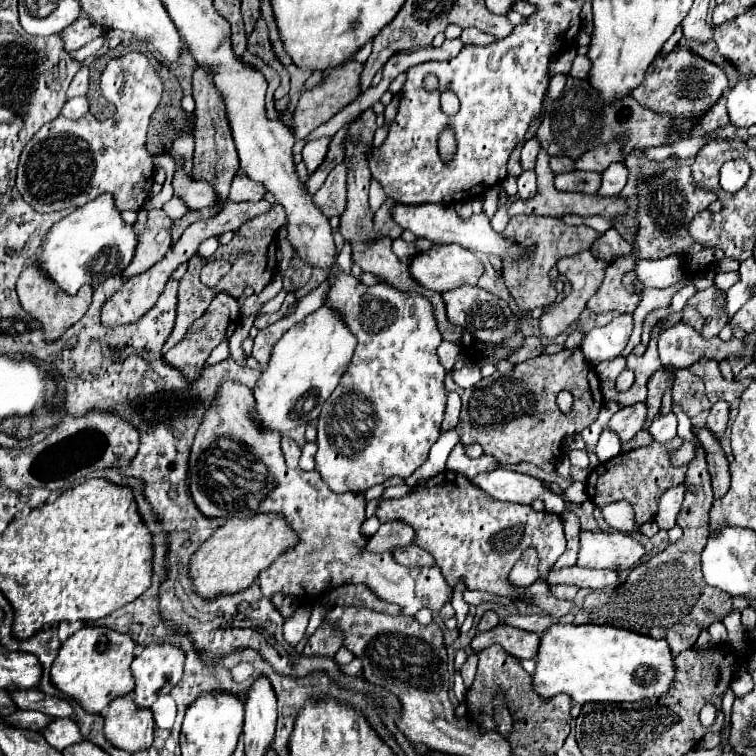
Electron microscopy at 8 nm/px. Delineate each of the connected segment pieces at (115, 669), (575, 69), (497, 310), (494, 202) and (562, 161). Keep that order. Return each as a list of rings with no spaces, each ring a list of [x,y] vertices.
[[[81,627],[61,645],[51,665],[51,683],[61,693],[75,699],[85,711],[99,715],[113,699],[133,693],[133,675],[129,669],[133,649],[135,643],[129,635],[103,627]]]
[[[579,55],[579,57],[575,57],[575,61],[573,61],[573,67],[571,67],[571,71],[569,71],[569,75],[571,77],[587,77],[587,73],[589,73],[589,69],[591,69],[591,61],[589,61],[589,57],[587,55]]]
[[[465,285],[465,287],[457,287],[453,291],[445,291],[443,293],[443,301],[445,301],[445,309],[447,309],[447,319],[453,325],[459,325],[465,331],[473,333],[473,337],[477,337],[479,341],[497,345],[505,337],[509,337],[509,335],[519,331],[519,321],[511,313],[509,305],[503,299],[491,295],[489,291],[485,291],[485,289],[477,287],[477,285],[473,285],[473,287]]]
[[[499,185],[493,187],[491,191],[485,191],[485,203],[483,203],[483,213],[487,217],[493,217],[499,205]]]
[[[551,157],[551,161],[549,161],[549,165],[551,165],[551,169],[553,169],[553,173],[555,175],[559,175],[559,173],[567,173],[567,171],[575,171],[573,169],[573,161],[571,159],[565,159],[565,157]]]

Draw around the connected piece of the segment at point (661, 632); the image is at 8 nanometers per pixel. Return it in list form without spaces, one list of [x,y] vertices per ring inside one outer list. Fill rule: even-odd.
[[[699,447],[695,461],[689,463],[685,483],[689,483],[689,491],[677,515],[677,525],[685,531],[683,537],[669,545],[663,553],[651,557],[647,563],[631,569],[627,581],[619,587],[589,593],[583,601],[583,607],[575,615],[575,623],[613,625],[655,639],[663,637],[673,641],[669,649],[673,655],[677,655],[685,649],[691,649],[703,629],[715,621],[723,621],[725,615],[733,611],[731,597],[709,587],[701,573],[701,551],[709,537],[709,507],[713,505],[713,491],[707,473],[707,461]]]

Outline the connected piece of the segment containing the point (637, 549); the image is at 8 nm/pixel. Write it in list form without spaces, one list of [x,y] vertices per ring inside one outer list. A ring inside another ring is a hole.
[[[583,531],[579,535],[579,555],[577,565],[589,569],[631,569],[645,549],[631,535],[621,531]]]

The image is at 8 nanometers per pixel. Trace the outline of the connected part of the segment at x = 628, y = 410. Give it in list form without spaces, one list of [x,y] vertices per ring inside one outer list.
[[[645,403],[629,405],[611,417],[607,427],[609,427],[609,431],[617,431],[617,437],[621,439],[621,443],[627,443],[635,433],[639,433],[643,429],[645,415],[647,415]]]

